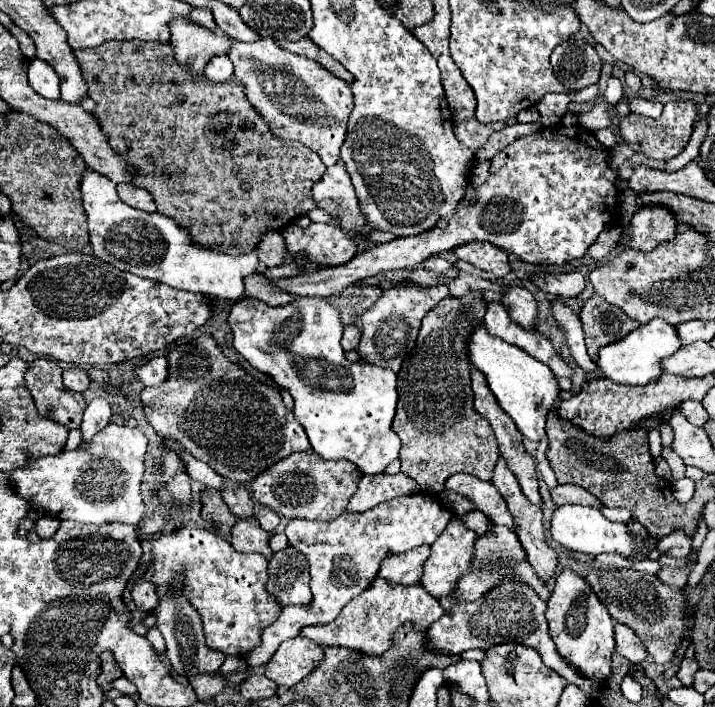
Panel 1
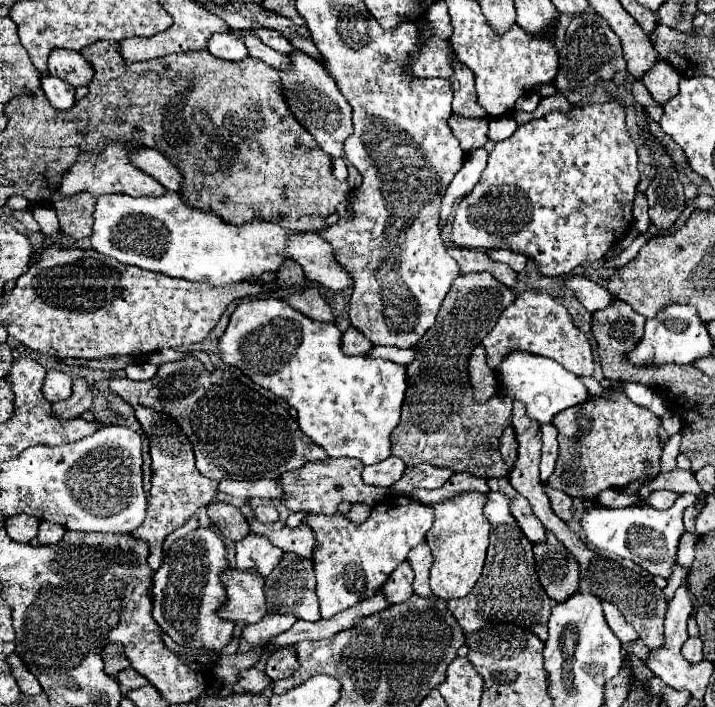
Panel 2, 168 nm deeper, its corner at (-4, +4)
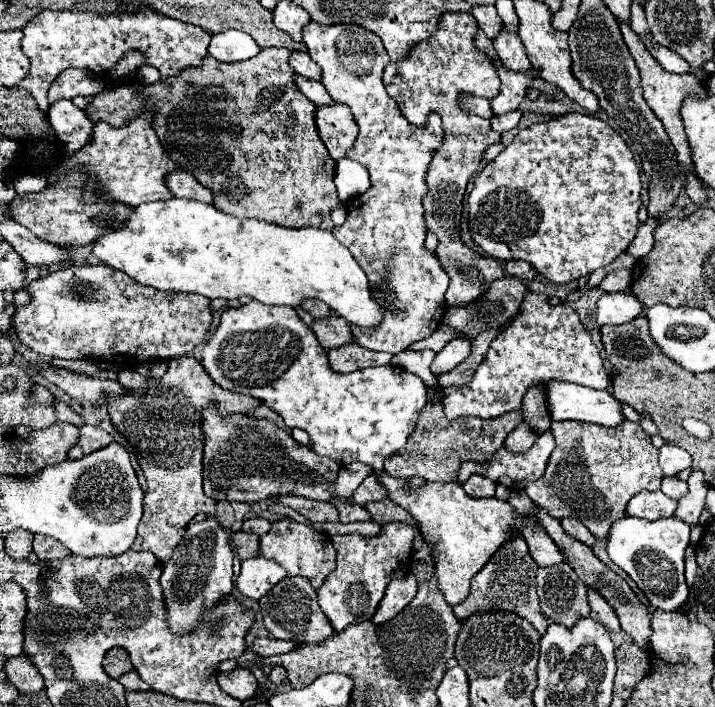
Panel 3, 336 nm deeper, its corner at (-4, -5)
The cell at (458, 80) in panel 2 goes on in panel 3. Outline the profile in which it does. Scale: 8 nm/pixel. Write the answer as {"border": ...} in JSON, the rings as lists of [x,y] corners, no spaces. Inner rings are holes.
{"border":[[[460,95],[460,107],[465,111],[472,111],[474,115],[478,117],[484,117],[484,119],[492,119],[494,117],[494,111],[490,107],[490,101],[488,99],[482,99],[482,97],[470,97],[469,95]]]}

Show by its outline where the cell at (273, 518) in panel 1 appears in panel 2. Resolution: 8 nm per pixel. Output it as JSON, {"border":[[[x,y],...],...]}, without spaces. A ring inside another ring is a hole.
{"border":[[[258,506],[258,508],[254,508],[254,514],[260,522],[276,522],[278,520],[278,510],[274,506]]]}

